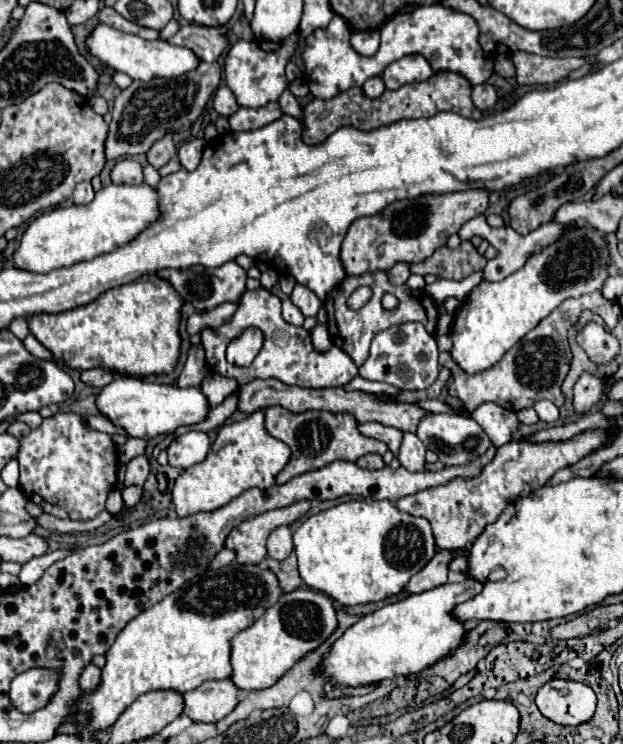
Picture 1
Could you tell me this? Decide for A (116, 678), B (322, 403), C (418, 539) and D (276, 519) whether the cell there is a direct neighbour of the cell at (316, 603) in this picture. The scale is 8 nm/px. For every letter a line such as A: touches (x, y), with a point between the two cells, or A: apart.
A: touches (248, 627)
B: apart
C: touches (319, 591)
D: apart

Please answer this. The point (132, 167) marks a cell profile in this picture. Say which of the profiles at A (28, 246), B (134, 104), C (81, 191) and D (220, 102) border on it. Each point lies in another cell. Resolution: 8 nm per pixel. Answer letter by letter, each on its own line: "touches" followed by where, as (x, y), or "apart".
A: touches (127, 183)
B: touches (126, 157)
C: apart
D: apart

